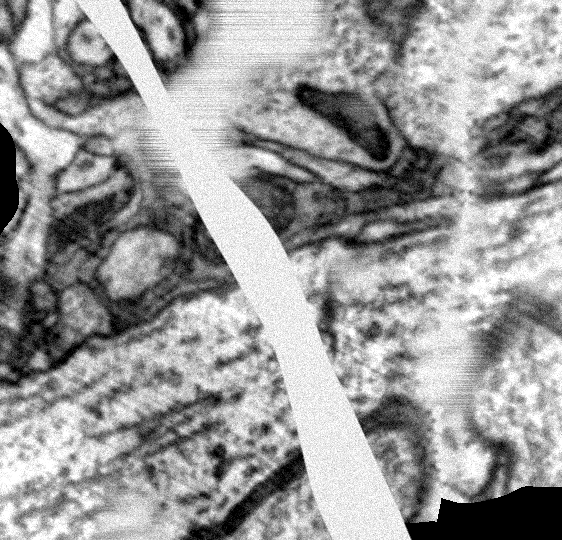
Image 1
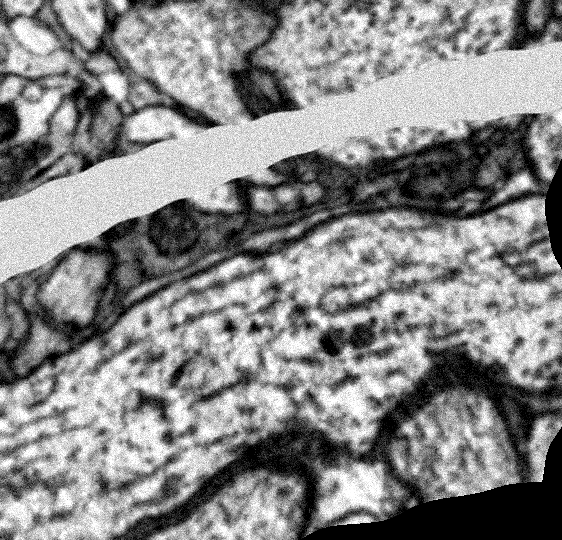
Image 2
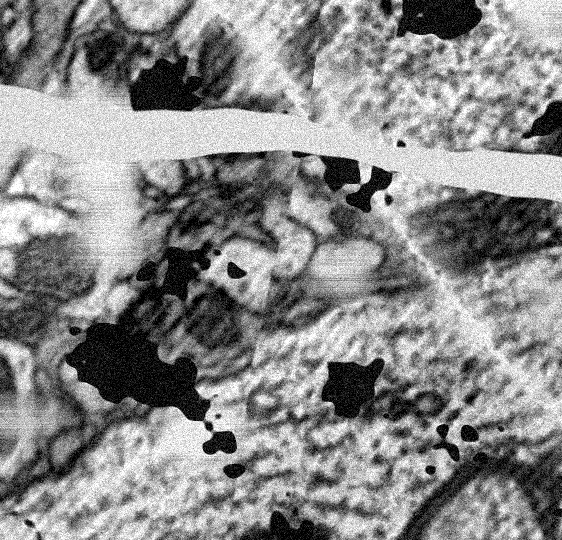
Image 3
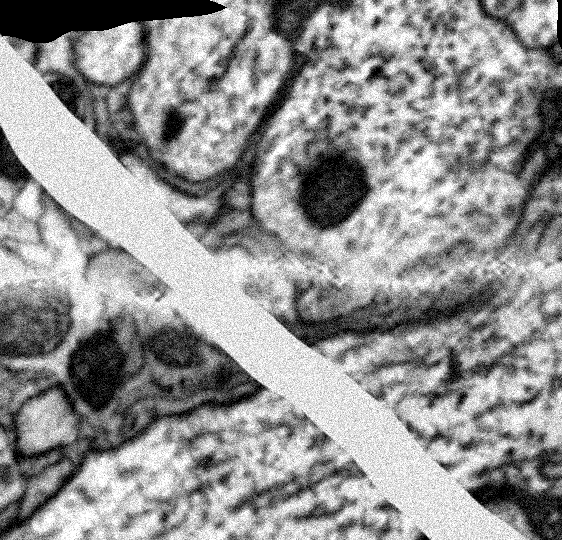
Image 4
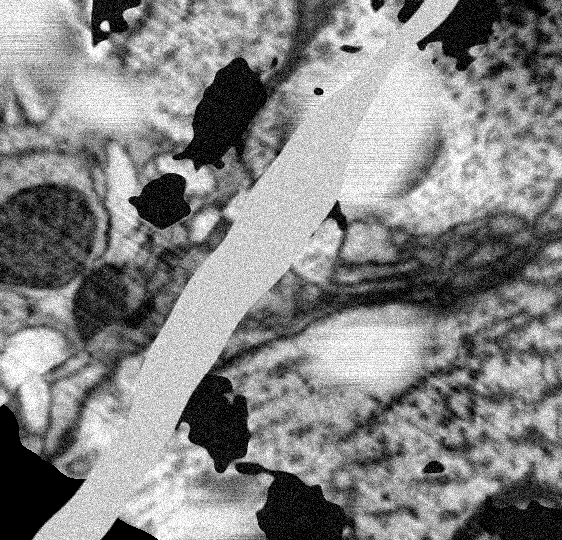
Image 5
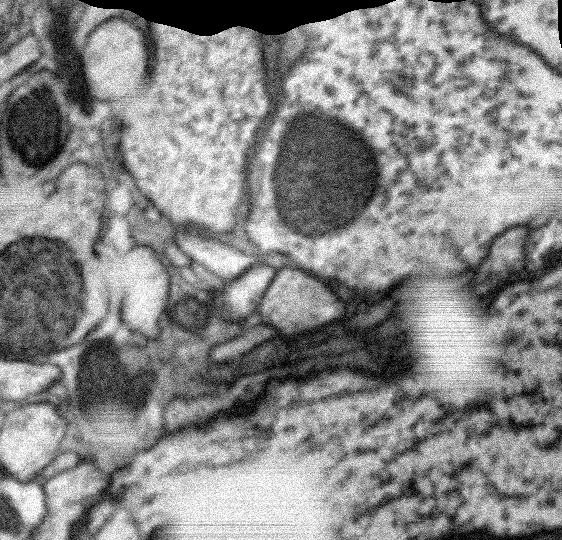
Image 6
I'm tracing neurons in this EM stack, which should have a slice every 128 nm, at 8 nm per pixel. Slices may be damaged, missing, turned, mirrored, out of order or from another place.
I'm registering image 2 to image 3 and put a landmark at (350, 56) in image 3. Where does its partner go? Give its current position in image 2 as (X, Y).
(290, 9)

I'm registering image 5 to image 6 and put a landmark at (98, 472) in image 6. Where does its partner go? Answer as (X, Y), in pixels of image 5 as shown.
(118, 385)

